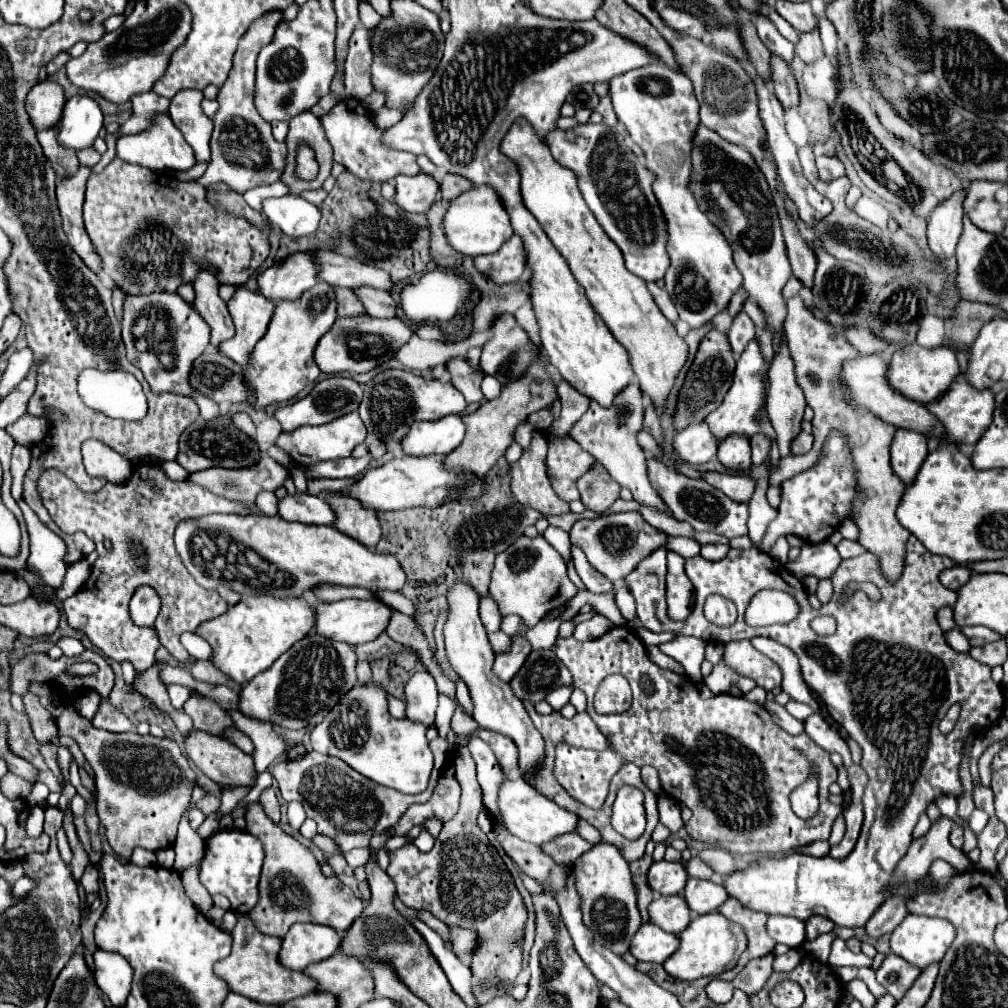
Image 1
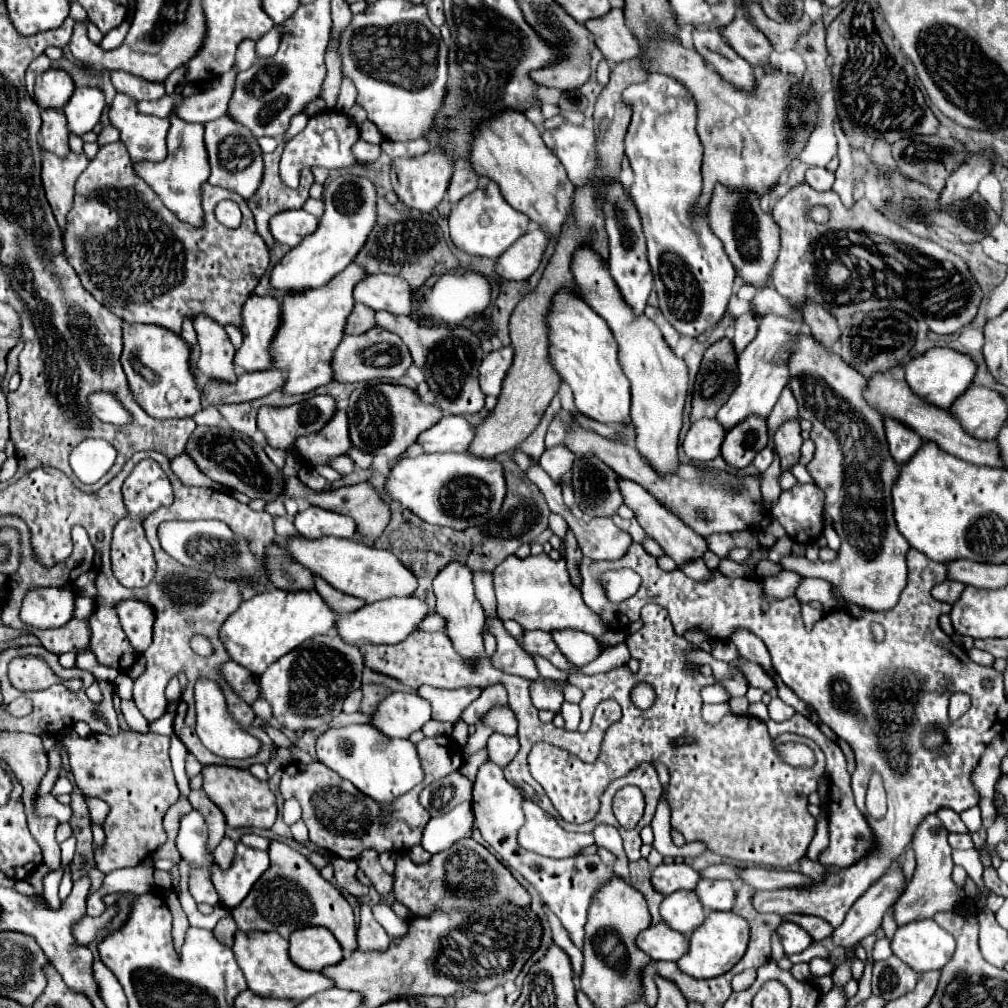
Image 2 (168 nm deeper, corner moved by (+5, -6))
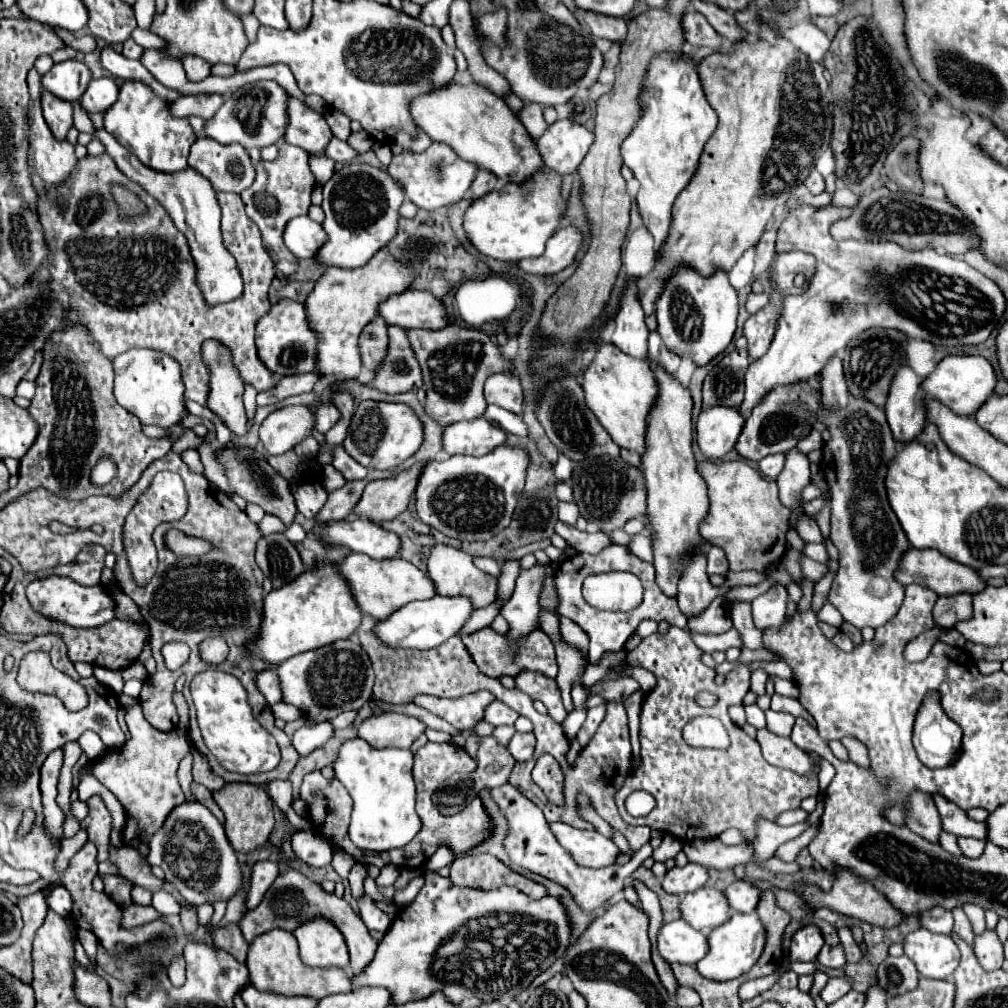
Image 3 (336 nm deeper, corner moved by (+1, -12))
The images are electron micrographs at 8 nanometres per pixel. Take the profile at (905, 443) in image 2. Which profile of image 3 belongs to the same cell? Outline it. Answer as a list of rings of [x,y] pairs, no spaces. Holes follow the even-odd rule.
[[[907,363],[899,367],[899,375],[891,381],[885,415],[897,443],[913,441],[925,427],[925,393],[921,391],[921,383],[923,379]]]

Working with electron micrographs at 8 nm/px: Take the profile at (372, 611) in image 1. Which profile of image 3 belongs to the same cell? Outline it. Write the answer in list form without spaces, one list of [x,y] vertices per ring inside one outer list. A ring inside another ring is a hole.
[[[435,595],[427,601],[411,601],[399,611],[395,611],[389,619],[377,623],[373,631],[377,637],[391,647],[407,647],[407,649],[431,649],[445,643],[449,637],[455,637],[459,629],[467,623],[473,613],[473,603],[467,597],[443,597]]]

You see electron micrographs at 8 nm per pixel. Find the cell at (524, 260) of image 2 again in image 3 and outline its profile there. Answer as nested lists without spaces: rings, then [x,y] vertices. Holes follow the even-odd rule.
[[[577,227],[559,229],[547,241],[547,249],[541,257],[521,259],[519,267],[525,273],[533,273],[533,275],[555,275],[567,269],[569,265],[573,265],[581,243],[583,243],[583,233]]]

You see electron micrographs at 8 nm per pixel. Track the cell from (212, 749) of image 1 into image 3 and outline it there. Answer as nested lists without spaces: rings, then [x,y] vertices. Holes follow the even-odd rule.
[[[229,783],[221,791],[213,793],[215,803],[225,813],[225,833],[229,843],[239,853],[249,853],[263,847],[275,827],[273,815],[273,801],[263,787],[249,785],[249,783]]]

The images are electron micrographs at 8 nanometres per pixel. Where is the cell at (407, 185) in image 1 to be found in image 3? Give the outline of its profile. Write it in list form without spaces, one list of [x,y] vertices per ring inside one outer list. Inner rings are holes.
[[[433,141],[427,151],[421,151],[421,153],[405,151],[405,153],[393,155],[389,173],[393,175],[395,181],[399,181],[405,187],[407,197],[417,207],[427,209],[427,211],[437,211],[437,209],[457,203],[467,193],[467,189],[471,187],[475,179],[477,167],[465,159],[459,159],[459,155],[455,155],[455,151],[447,147],[447,143]]]

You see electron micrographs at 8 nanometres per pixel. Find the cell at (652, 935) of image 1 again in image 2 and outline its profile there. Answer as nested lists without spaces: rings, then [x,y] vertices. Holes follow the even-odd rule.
[[[665,923],[651,925],[637,937],[637,947],[653,961],[677,961],[687,953],[689,937],[673,931]]]

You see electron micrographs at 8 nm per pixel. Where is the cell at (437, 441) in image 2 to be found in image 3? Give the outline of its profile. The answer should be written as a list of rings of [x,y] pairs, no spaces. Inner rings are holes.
[[[479,417],[473,421],[459,421],[443,431],[443,451],[449,455],[473,455],[481,457],[503,445],[507,433],[487,419]]]

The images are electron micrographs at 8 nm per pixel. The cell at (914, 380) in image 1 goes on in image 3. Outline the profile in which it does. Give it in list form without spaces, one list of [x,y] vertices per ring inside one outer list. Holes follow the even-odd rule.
[[[949,355],[935,371],[923,381],[923,391],[929,395],[935,395],[943,405],[947,405],[957,415],[973,415],[993,393],[997,385],[997,373],[993,365],[985,357],[957,357]]]

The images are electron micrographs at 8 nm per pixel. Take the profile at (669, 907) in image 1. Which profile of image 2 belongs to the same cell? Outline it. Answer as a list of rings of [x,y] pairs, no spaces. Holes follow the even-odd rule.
[[[675,891],[659,907],[665,925],[679,933],[693,933],[705,919],[705,911],[693,891]]]

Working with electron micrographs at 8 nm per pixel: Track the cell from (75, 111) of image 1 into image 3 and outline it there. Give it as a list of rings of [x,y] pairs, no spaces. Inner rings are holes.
[[[103,77],[103,79],[93,79],[79,101],[87,113],[95,111],[103,113],[107,107],[111,107],[117,101],[117,95],[119,95],[117,83],[113,79]]]

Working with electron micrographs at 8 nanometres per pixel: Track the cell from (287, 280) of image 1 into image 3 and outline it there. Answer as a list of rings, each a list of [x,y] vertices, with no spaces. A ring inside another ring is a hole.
[[[367,163],[343,165],[323,185],[323,229],[329,241],[321,247],[317,261],[325,267],[363,267],[381,247],[385,247],[397,231],[399,207],[405,203],[403,187],[379,167]]]

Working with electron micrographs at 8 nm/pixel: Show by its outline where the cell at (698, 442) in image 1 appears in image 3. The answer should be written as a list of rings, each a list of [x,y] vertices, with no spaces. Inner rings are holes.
[[[715,405],[711,409],[703,409],[695,425],[701,453],[709,459],[721,459],[735,447],[743,423],[745,419],[737,407]]]

